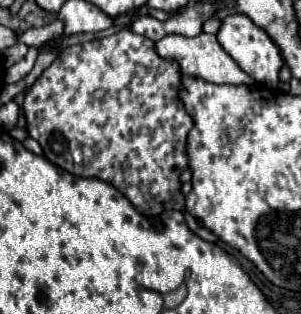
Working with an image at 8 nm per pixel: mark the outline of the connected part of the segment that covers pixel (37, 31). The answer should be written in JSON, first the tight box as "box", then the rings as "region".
{"box":[19,20,63,46],"region":[[[55,20],[53,24],[47,24],[43,28],[31,28],[27,32],[23,32],[19,36],[19,42],[27,44],[27,46],[39,46],[43,44],[45,40],[53,38],[53,36],[59,36],[63,32],[63,22],[61,20]]]}

